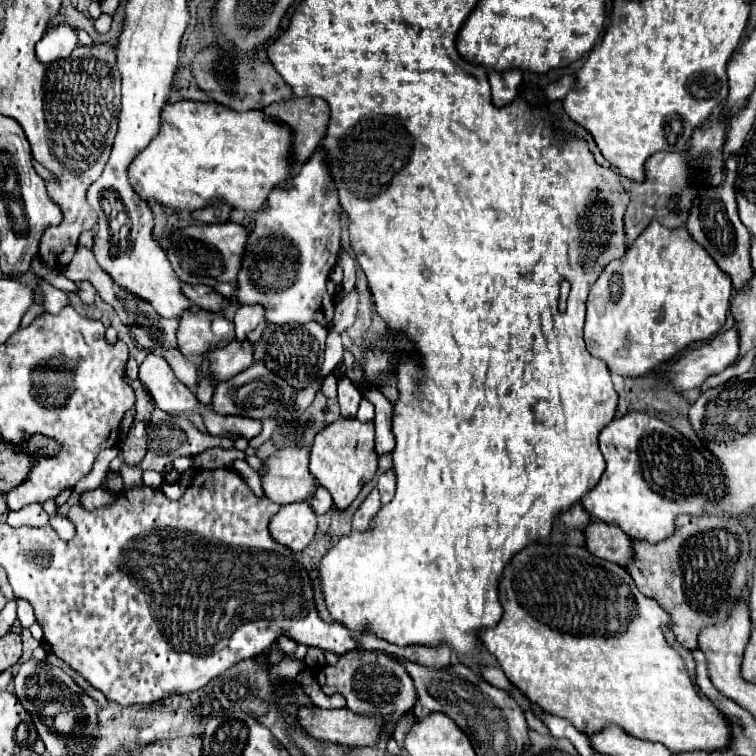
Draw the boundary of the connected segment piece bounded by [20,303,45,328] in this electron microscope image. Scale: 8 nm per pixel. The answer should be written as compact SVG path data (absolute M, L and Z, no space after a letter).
M42 303L33 304L22 317L20 328L26 328L26 326L29 326L34 319L41 316L44 312Z

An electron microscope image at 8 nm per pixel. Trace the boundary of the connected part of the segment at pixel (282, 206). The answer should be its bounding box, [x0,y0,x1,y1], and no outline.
[234,150,340,326]

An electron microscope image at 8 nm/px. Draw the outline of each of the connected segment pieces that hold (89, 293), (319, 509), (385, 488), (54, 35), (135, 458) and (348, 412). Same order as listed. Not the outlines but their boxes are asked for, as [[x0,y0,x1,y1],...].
[[78,282,96,304],[308,486,332,514],[378,470,396,504],[36,22,78,64],[120,420,146,466],[338,378,362,418]]

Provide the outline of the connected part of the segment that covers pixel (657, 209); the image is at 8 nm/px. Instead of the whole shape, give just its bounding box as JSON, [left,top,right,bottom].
[624,152,698,242]

